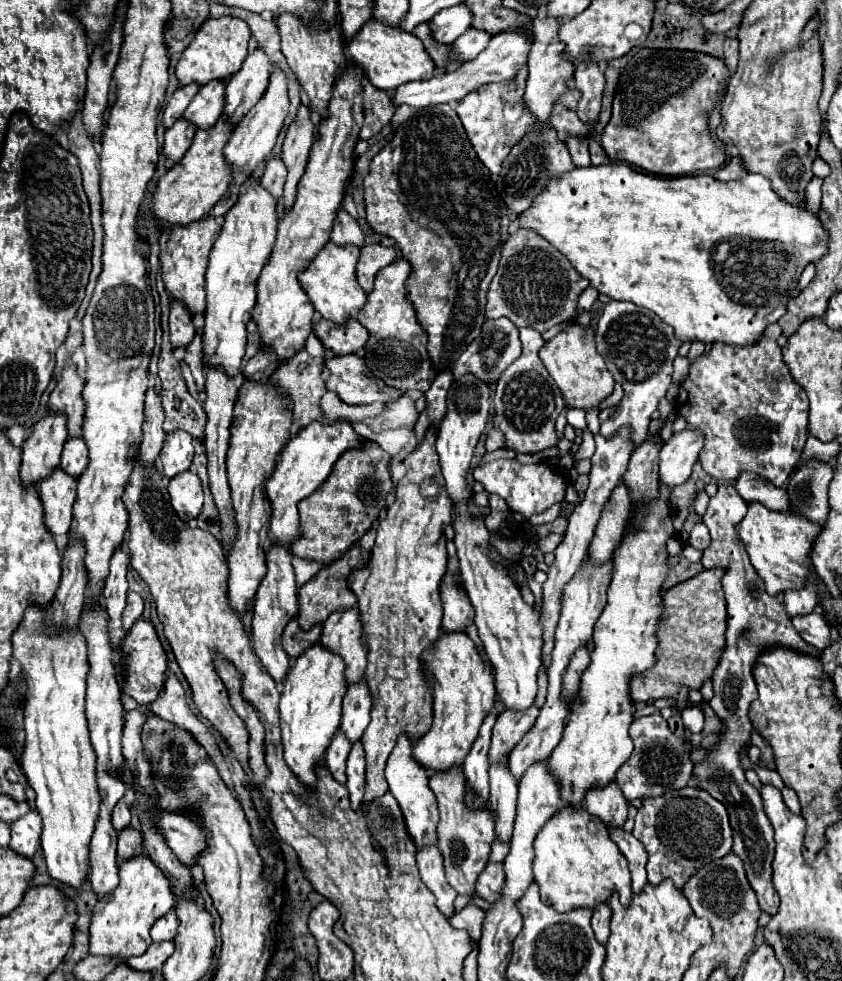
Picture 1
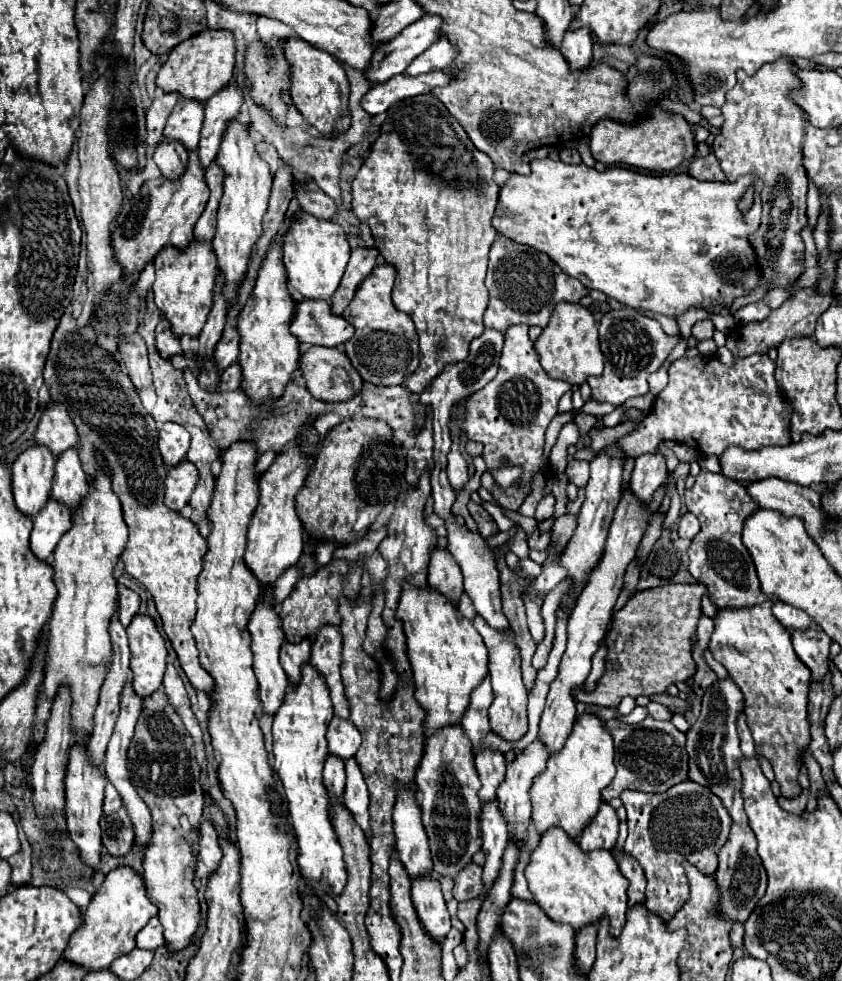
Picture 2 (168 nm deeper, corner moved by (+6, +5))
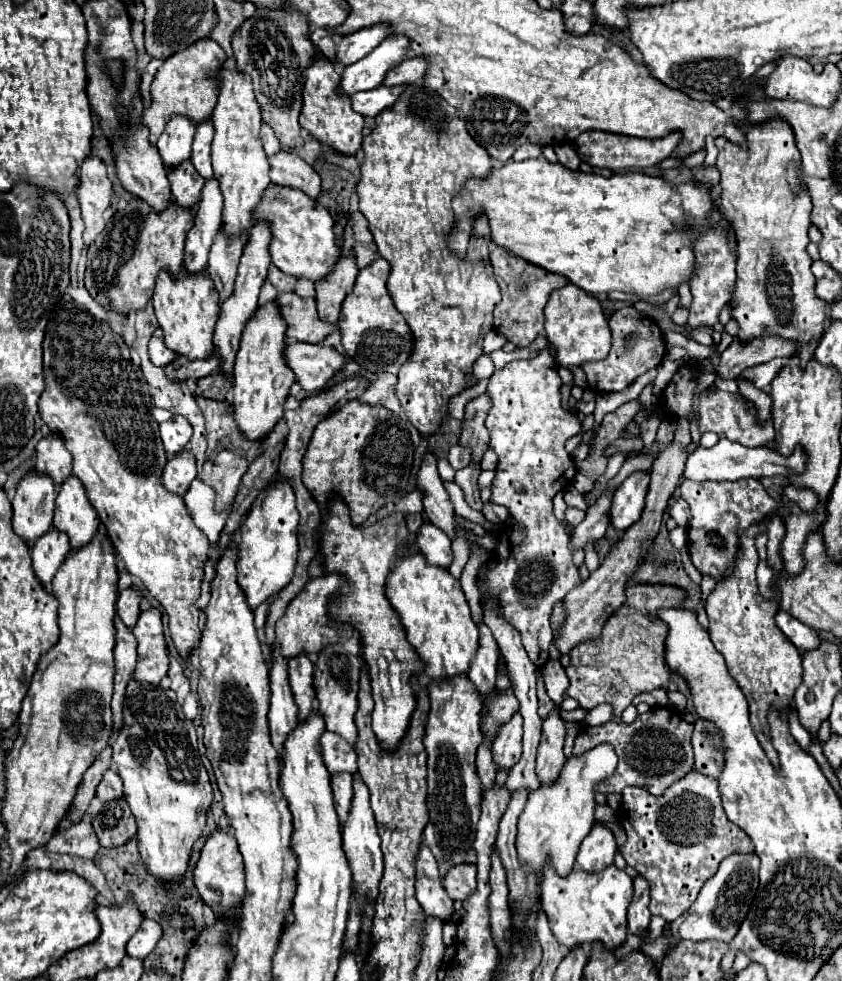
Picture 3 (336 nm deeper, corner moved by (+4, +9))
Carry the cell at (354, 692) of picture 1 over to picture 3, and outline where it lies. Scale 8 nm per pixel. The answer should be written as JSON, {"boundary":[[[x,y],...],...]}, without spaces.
{"boundary":[[[326,732],[324,736],[320,736],[320,744],[322,744],[322,758],[330,774],[336,774],[336,772],[354,774],[356,772],[358,768],[356,750],[342,736],[334,732]]]}

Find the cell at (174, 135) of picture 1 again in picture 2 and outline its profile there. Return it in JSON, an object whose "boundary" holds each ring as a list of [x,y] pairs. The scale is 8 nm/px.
{"boundary":[[[160,142],[154,152],[154,162],[164,178],[176,182],[188,166],[188,152],[184,152],[184,146],[178,146],[176,142]]]}

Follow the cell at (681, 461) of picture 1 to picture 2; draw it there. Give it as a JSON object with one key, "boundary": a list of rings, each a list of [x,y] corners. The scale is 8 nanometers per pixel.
{"boundary":[[[642,454],[634,462],[634,470],[628,482],[630,492],[642,506],[646,506],[652,500],[652,494],[662,486],[666,476],[668,468],[662,454]]]}

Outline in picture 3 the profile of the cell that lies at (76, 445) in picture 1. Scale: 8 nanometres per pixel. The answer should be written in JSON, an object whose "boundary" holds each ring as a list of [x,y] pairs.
{"boundary":[[[72,474],[58,488],[54,526],[70,536],[72,548],[80,548],[94,538],[98,524],[100,520],[86,496],[86,488],[80,478]]]}

